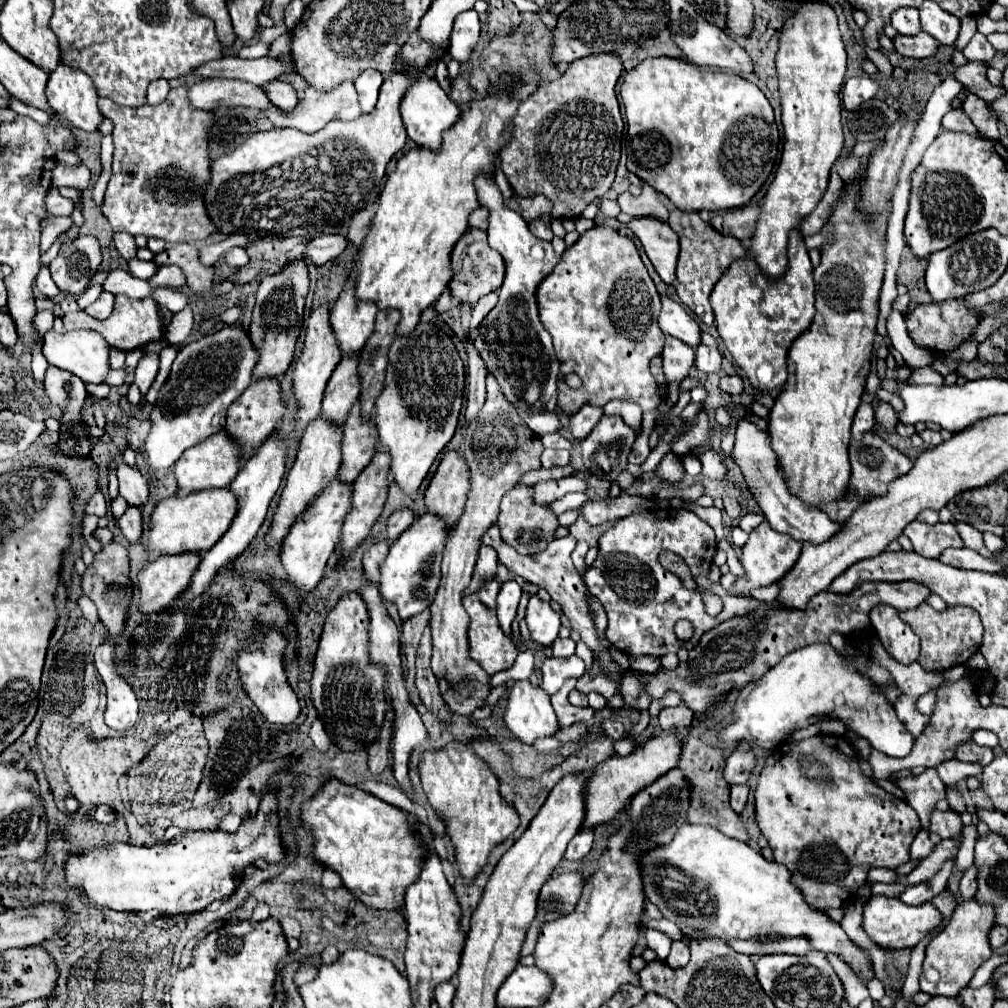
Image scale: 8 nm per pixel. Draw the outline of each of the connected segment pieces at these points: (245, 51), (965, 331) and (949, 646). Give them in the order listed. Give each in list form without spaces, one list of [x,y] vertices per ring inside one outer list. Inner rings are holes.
[[[259,42],[256,45],[244,46],[241,52],[238,54],[239,57],[243,59],[256,59],[266,56],[270,49],[269,44]]]
[[[964,299],[944,301],[944,303],[920,303],[906,315],[908,335],[918,347],[924,347],[932,353],[952,353],[956,351],[976,327],[976,313],[964,305]]]
[[[920,605],[920,611],[900,613],[912,625],[912,631],[920,637],[920,665],[924,671],[946,671],[954,665],[966,665],[982,643],[980,615],[970,607],[948,607],[946,611],[934,611],[930,605]]]

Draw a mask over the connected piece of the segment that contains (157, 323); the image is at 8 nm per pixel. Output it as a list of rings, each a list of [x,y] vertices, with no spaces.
[[[116,295],[114,311],[104,321],[96,321],[84,311],[66,313],[62,319],[64,319],[64,325],[66,325],[68,331],[76,331],[76,329],[96,331],[108,341],[110,347],[120,349],[120,351],[132,351],[132,349],[144,347],[150,341],[158,341],[162,337],[162,321],[160,321],[160,315],[158,315],[158,307],[156,307],[156,301],[150,299],[150,297],[138,301],[138,299],[128,299],[126,295]]]

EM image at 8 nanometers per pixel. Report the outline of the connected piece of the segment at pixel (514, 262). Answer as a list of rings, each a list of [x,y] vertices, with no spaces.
[[[478,177],[476,191],[480,203],[490,209],[488,243],[502,255],[506,275],[502,287],[498,289],[500,299],[496,307],[484,317],[484,321],[476,329],[474,345],[484,359],[488,373],[498,379],[506,399],[510,403],[518,401],[518,415],[526,421],[526,425],[540,437],[546,433],[558,433],[560,419],[556,395],[560,363],[554,355],[552,337],[538,319],[536,305],[536,289],[552,273],[558,263],[558,257],[554,255],[554,249],[548,241],[542,241],[530,233],[528,223],[516,211],[504,207],[504,199],[494,179]]]

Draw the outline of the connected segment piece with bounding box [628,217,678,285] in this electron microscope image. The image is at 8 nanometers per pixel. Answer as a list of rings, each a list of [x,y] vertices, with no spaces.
[[[642,217],[628,223],[630,231],[642,241],[642,247],[652,261],[654,269],[666,285],[676,279],[676,259],[678,259],[678,235],[670,229],[668,223],[658,219]]]

